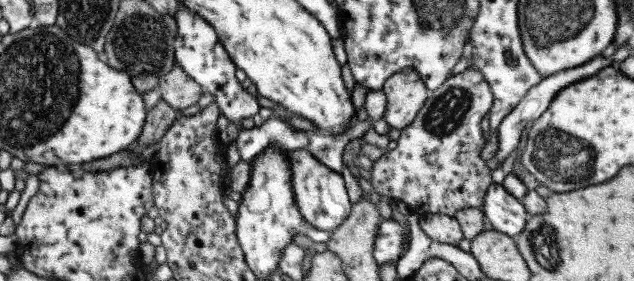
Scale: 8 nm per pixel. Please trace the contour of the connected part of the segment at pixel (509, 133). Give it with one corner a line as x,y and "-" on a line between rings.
598,55
597,57
591,58
589,61
586,61
586,64
578,65
573,69
564,69
559,70
557,73
552,73
549,77
543,78
526,91
526,94
522,95
522,98
518,101
518,104
512,108
509,114
506,114
505,118
502,118
498,128
497,128
497,142
496,142
496,155
492,157
499,167
504,159
517,148
518,140
522,130
526,128
528,122
533,122
534,119
540,117
542,112
548,108
550,101
554,98
554,95
564,86
570,86
572,82
578,82
579,79
588,78
590,74
594,74
603,68
610,66
615,66
614,63
611,63
610,57
602,57

